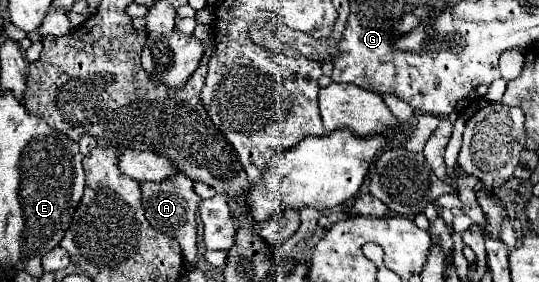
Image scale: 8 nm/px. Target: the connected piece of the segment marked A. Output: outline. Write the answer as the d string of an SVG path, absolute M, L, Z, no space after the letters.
M174 174L160 182L142 182L142 206L146 212L146 220L160 230L162 234L168 234L170 238L176 238L182 246L184 258L188 266L196 266L196 210L200 204L200 196L192 188L192 180L186 174Z

